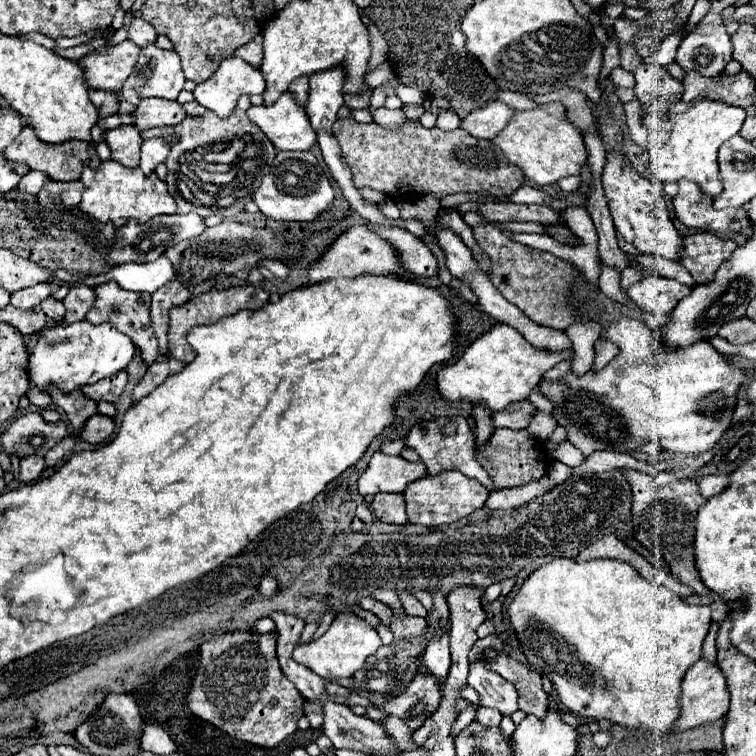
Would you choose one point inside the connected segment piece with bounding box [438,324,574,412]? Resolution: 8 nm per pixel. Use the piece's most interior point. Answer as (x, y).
(500, 367)

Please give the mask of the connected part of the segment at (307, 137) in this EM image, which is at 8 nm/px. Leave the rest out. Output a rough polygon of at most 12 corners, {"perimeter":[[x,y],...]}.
{"perimeter":[[292,94],[250,106],[276,150],[310,150],[316,132]]}

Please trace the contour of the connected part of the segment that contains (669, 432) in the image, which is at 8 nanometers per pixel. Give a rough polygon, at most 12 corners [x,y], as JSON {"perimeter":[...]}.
{"perimeter":[[624,316],[598,374],[540,392],[584,454],[700,454],[748,376],[710,342],[666,352]]}

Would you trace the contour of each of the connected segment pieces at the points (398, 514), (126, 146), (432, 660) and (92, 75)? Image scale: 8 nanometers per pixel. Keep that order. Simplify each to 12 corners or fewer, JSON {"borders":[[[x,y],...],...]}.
{"borders":[[[378,493],[371,510],[388,524],[406,524],[404,496]],[[118,126],[106,132],[112,160],[140,164],[140,130]],[[448,634],[424,652],[428,672],[442,680],[450,668]],[[132,40],[82,58],[88,88],[120,92],[140,48]]]}

